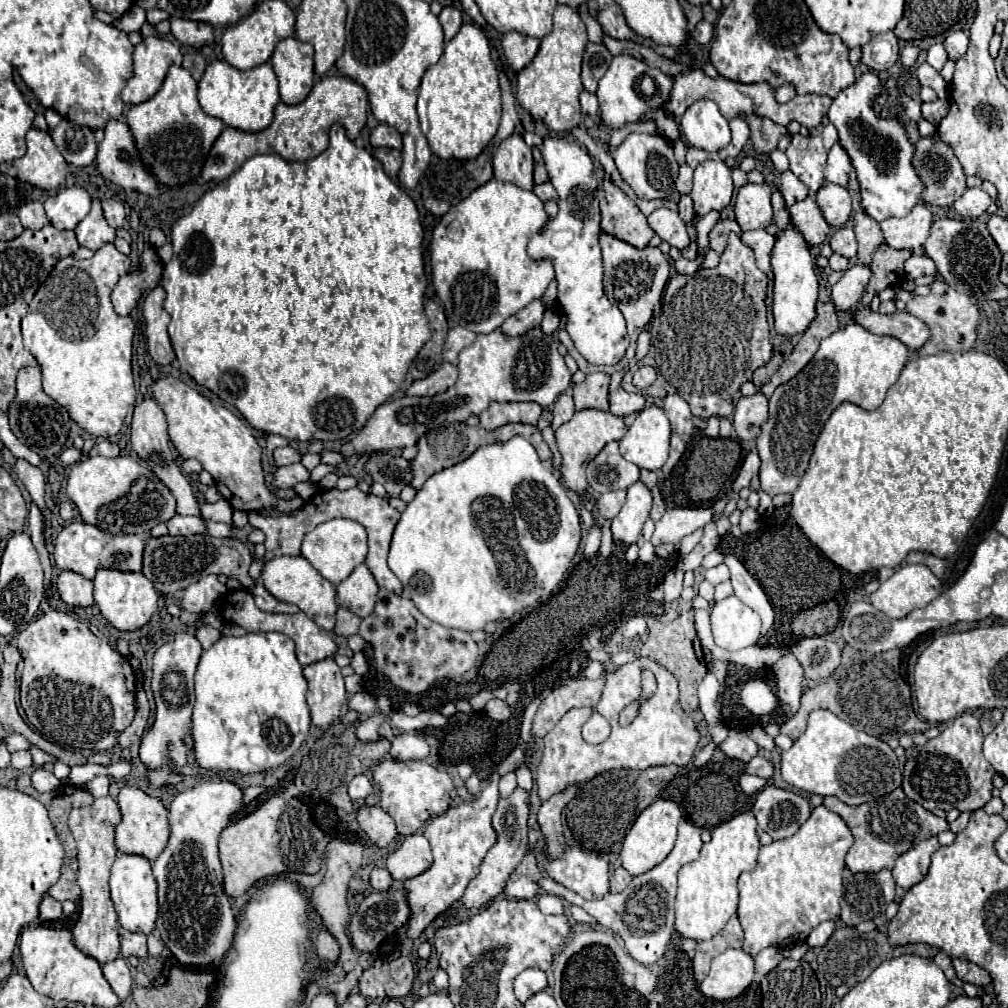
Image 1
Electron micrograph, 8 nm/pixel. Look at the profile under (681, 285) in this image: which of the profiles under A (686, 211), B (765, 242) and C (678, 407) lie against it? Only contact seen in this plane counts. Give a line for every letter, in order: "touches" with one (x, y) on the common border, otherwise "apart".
A: apart
B: touches (753, 254)
C: touches (685, 400)

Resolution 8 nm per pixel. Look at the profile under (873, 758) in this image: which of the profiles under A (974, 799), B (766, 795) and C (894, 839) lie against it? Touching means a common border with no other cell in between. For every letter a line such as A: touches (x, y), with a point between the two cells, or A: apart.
A: touches (902, 775)
B: touches (801, 792)
C: touches (864, 802)

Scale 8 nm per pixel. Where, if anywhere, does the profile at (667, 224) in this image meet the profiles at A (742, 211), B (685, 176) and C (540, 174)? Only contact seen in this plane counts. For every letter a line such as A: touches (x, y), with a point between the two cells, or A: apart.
A: apart
B: apart
C: apart

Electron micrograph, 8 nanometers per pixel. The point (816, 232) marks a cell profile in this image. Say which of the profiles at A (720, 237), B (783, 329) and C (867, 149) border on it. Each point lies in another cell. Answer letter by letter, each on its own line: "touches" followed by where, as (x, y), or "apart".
A: apart
B: touches (795, 227)
C: apart

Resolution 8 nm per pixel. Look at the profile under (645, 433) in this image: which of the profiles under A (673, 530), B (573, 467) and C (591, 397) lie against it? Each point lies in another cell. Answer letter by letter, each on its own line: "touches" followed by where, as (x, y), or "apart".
A: apart
B: touches (623, 435)
C: apart

